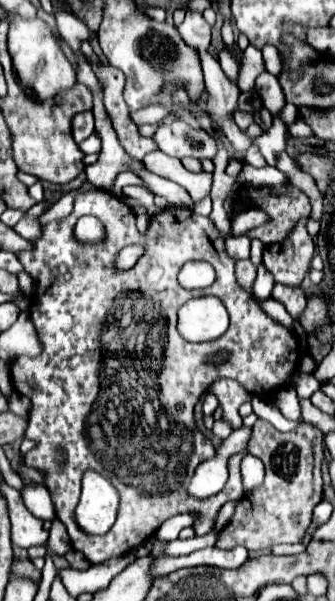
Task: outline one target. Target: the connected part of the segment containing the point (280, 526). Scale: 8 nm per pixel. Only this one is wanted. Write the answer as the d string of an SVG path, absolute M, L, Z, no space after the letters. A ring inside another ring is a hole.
M267 421L255 423L255 441L251 441L251 453L263 461L265 481L253 493L245 495L243 501L237 505L235 515L221 531L217 547L233 549L237 545L243 545L249 551L261 551L277 543L299 543L303 539L315 507L313 439L317 435L319 431L305 421L299 421L299 425L289 433L277 431Z

